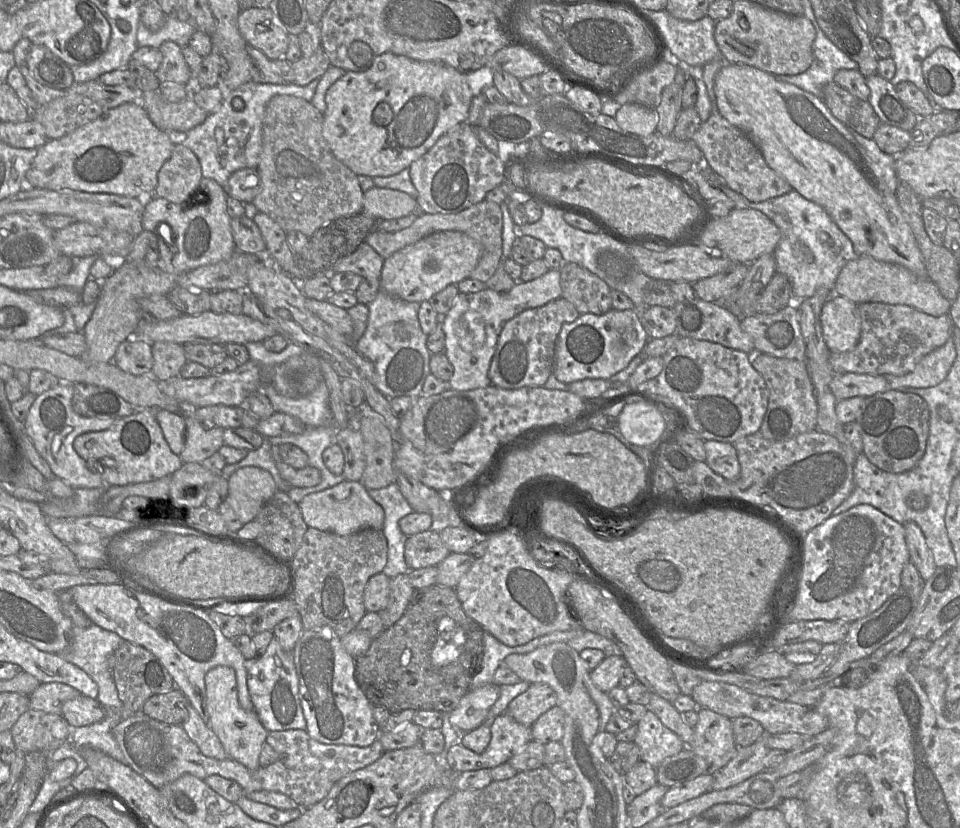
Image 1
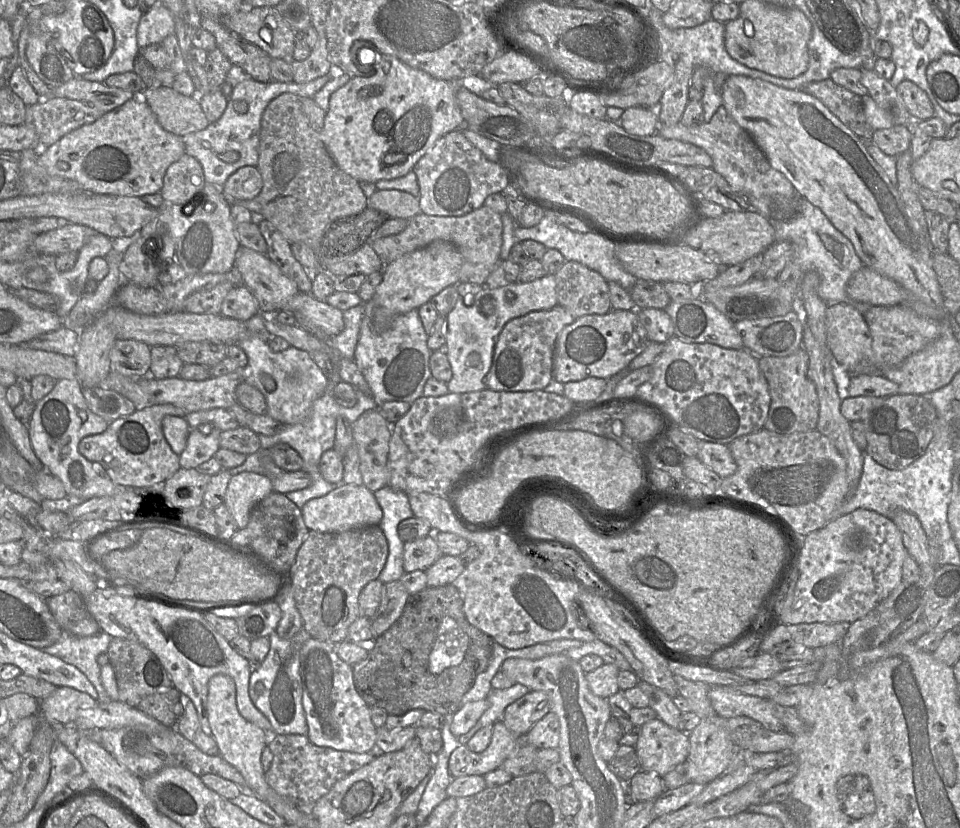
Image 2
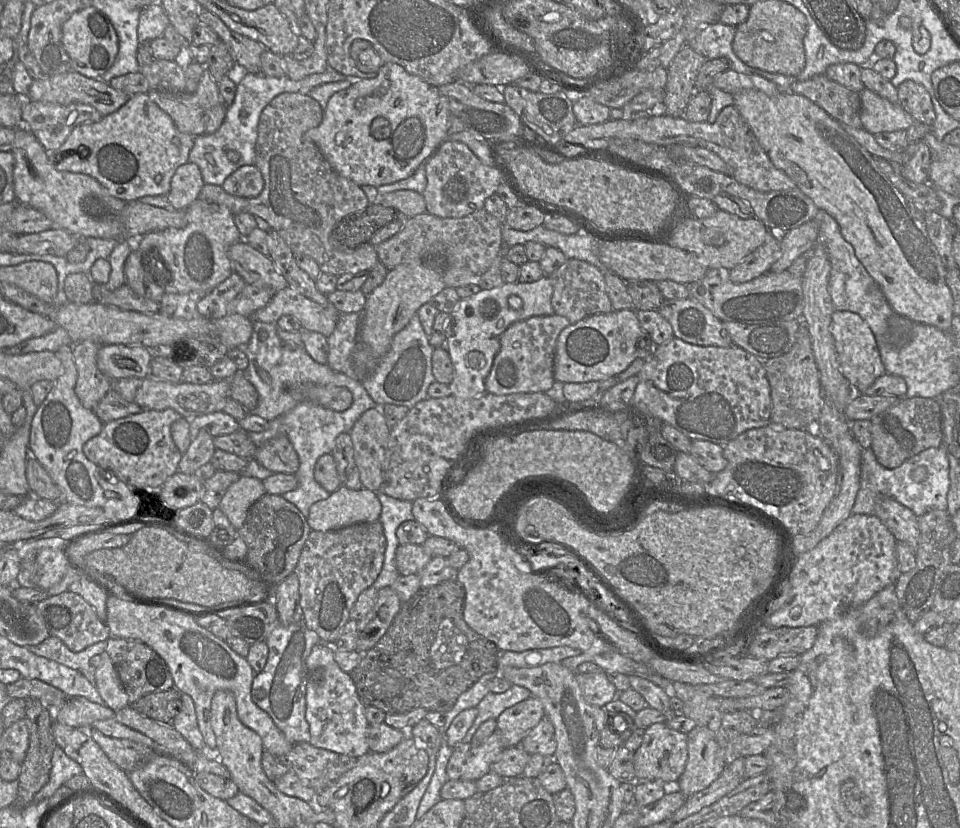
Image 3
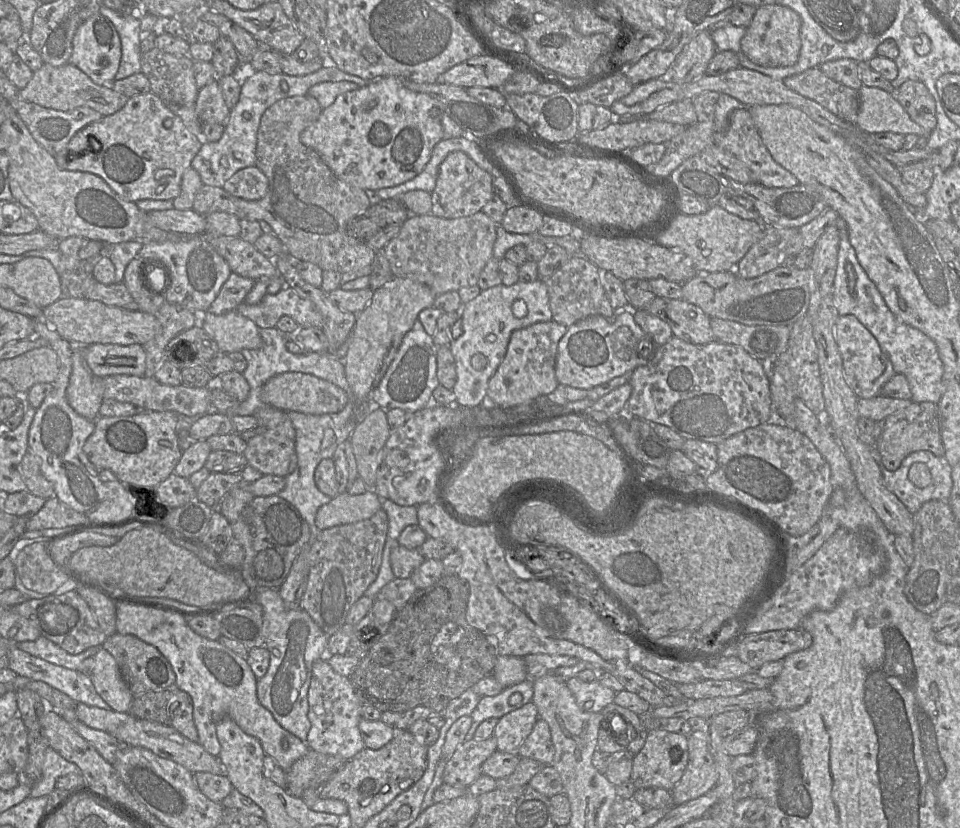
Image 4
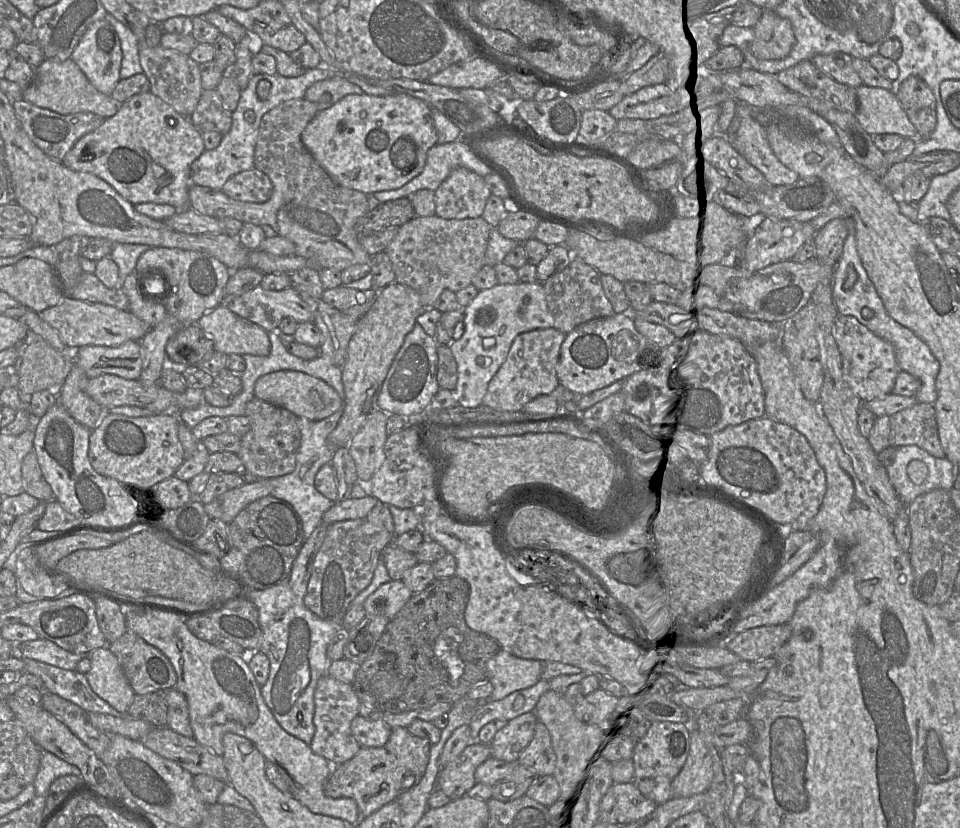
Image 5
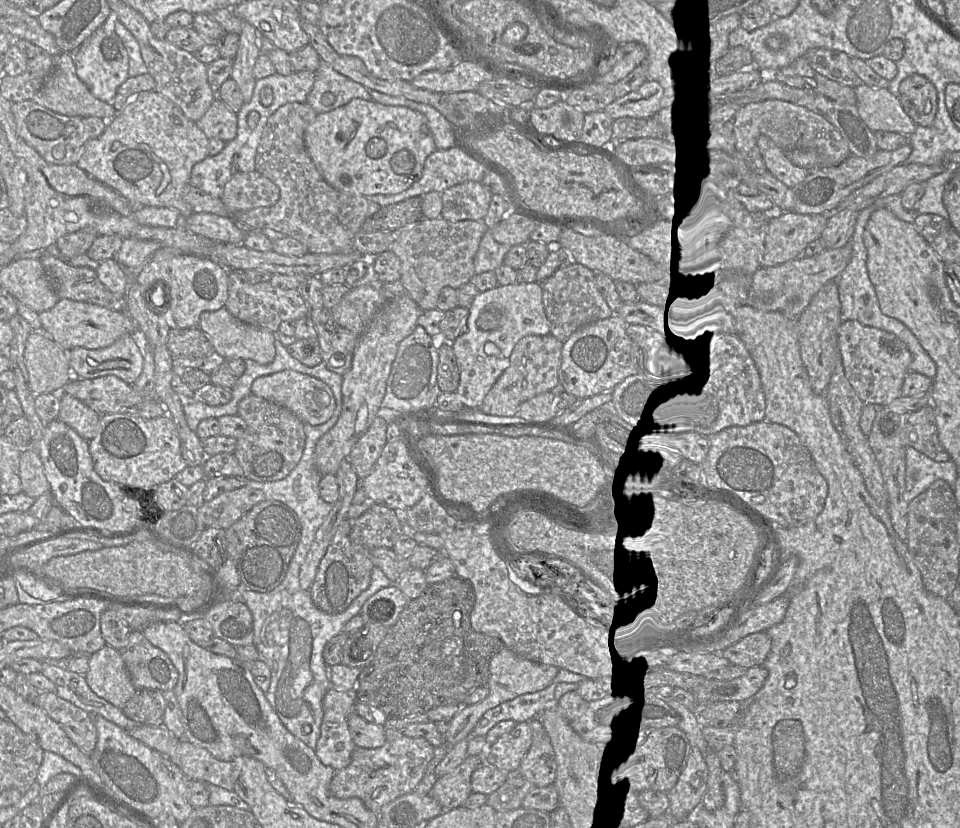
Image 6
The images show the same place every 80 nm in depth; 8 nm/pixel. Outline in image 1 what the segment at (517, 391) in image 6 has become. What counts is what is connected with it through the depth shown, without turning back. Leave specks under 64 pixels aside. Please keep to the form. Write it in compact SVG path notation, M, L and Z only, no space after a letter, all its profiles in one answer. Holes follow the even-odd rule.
M560 297L544 306L527 309L507 321L498 337L492 357L489 378L491 384L504 389L542 387L553 373L555 345L564 323L580 316L575 306Z

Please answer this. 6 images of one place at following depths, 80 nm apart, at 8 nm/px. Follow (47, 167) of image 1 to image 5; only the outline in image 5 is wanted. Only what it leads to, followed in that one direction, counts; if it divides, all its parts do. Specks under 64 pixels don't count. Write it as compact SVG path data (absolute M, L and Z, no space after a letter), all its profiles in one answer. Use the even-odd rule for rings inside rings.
M148 91L131 97L129 100L120 105L115 115L105 119L100 127L77 140L73 147L66 153L61 163L71 170L89 172L103 179L110 184L124 199L133 205L139 203L169 204L175 207L176 211L178 212L178 209L190 208L188 190L191 185L193 185L191 184L191 165L204 151L205 146L203 143L202 132L190 121L190 118L182 116L171 105L167 104L160 97ZM170 117L176 120L175 126L170 127L167 124L167 119Z

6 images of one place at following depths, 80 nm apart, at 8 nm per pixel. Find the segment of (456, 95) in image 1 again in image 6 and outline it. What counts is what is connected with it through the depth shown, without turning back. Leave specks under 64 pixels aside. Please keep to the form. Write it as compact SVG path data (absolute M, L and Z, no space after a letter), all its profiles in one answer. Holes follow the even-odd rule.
M360 98L333 111L318 114L305 131L305 147L317 170L334 188L354 195L395 195L417 182L426 158L436 148L427 118L404 106L388 106Z

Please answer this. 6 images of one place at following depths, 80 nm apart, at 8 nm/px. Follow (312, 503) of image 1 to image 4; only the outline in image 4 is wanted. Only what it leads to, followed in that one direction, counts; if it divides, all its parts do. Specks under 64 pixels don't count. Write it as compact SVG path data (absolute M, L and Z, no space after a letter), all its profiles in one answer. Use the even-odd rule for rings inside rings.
M372 489L358 495L343 492L318 509L315 527L325 530L359 522L372 517L381 508L381 499Z

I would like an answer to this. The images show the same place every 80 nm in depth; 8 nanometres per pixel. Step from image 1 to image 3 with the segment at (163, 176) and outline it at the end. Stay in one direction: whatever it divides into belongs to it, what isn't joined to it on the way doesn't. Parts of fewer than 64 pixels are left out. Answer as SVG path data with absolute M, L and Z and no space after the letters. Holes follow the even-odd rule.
M190 161L179 166L172 179L170 190L166 195L172 209L184 211L198 199L205 185L199 167Z

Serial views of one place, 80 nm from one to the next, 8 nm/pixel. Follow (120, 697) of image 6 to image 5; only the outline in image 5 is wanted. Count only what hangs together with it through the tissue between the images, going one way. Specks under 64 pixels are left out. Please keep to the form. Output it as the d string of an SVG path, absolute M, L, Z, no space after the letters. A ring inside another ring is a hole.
M108 647L90 653L91 668L85 674L92 690L123 715L131 705L135 692L127 680L117 657Z

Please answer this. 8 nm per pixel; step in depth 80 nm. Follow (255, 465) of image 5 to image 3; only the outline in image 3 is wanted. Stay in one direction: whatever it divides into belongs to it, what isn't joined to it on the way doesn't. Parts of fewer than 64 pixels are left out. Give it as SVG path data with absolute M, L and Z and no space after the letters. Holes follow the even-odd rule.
M285 435L276 436L257 448L254 459L273 473L295 474L299 457Z

